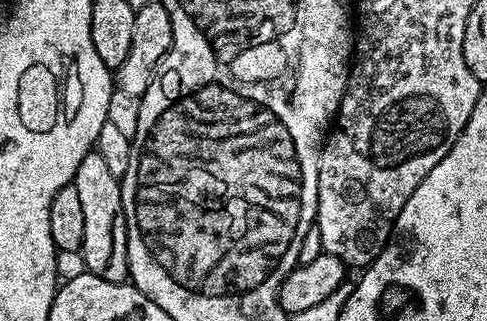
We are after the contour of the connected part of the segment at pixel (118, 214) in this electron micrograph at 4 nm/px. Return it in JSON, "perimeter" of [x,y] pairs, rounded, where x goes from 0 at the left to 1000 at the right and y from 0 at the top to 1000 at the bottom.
{"perimeter":[[[187,474],[162,511],[146,573],[170,632],[170,760],[162,804],[175,813],[172,838],[222,879],[257,879],[265,866],[265,813],[248,558],[228,548],[228,523],[220,523],[207,480]]]}

